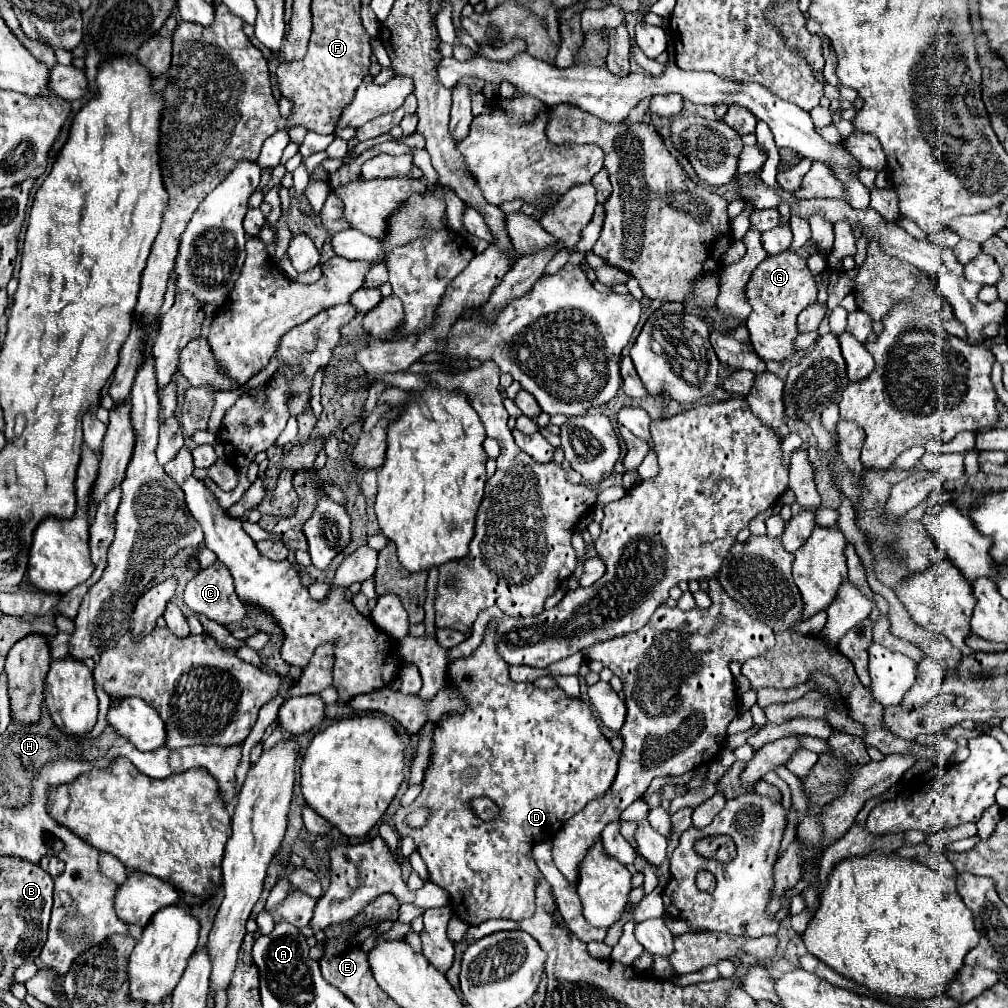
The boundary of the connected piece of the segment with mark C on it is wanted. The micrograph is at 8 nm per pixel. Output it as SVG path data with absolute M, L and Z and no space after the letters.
M216 560L212 566L200 570L188 584L184 590L184 602L198 614L208 616L210 620L218 622L218 624L230 624L230 622L238 622L244 618L246 610L244 604L240 602L240 598L234 592L234 582L232 582L232 574L230 570Z

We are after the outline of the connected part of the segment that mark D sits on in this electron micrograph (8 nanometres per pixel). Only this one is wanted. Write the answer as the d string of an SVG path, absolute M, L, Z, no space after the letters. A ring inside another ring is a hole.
M488 632L472 656L452 662L448 678L468 702L468 710L436 724L432 756L424 772L424 788L410 806L398 808L394 814L396 834L414 840L418 854L428 866L430 882L450 894L450 908L470 926L478 926L490 918L518 922L534 914L534 888L544 876L532 858L532 846L542 840L552 840L568 818L578 814L588 802L600 798L600 794L606 794L622 756L600 732L588 704L568 698L560 688L536 688L534 684L512 682L508 664L496 652L494 642L494 632ZM476 796L486 796L498 804L502 812L498 820L482 822L476 818L468 806ZM416 808L432 810L428 824L420 830L412 830L404 824L404 814Z

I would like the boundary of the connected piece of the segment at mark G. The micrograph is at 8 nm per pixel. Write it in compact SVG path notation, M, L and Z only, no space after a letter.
M792 252L764 258L746 285L746 299L752 306L752 314L748 316L746 326L752 334L752 346L756 354L764 360L776 360L780 364L788 362L796 352L796 318L806 306L816 302L816 282L814 274L806 266L806 260Z

